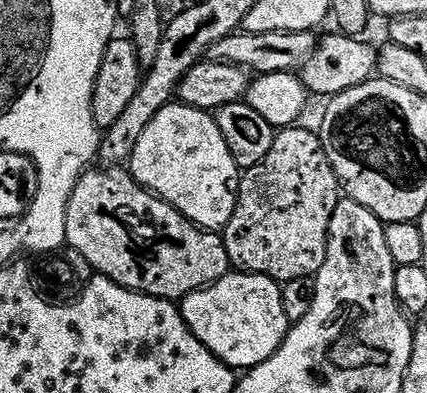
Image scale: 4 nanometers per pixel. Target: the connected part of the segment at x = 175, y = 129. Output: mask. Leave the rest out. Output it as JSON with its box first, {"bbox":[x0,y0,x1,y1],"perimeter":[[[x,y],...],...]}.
{"bbox":[128,103,240,231],"perimeter":[[[169,103],[145,127],[128,160],[128,172],[155,197],[175,206],[203,231],[222,231],[238,206],[240,166],[217,120],[207,110]]]}

